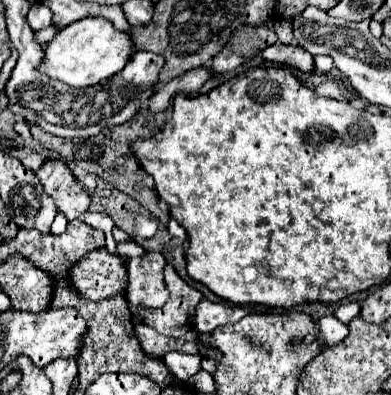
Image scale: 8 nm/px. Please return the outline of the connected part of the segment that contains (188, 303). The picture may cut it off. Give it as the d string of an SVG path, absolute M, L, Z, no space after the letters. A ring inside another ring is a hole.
M170 264L164 268L164 282L170 292L168 302L158 310L144 312L142 318L146 326L158 330L160 334L166 334L168 338L182 338L188 330L194 328L192 318L198 302L202 300L202 294L188 286Z

